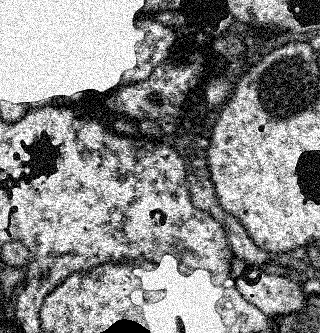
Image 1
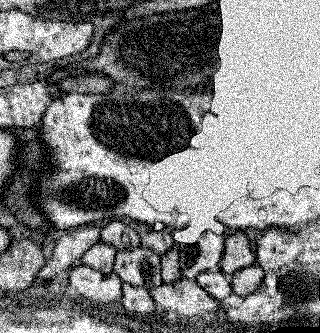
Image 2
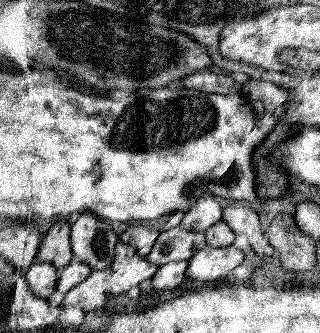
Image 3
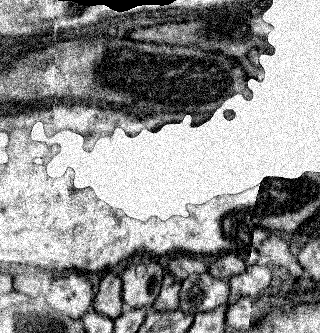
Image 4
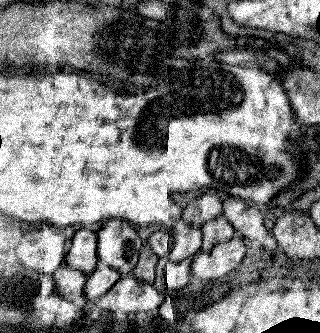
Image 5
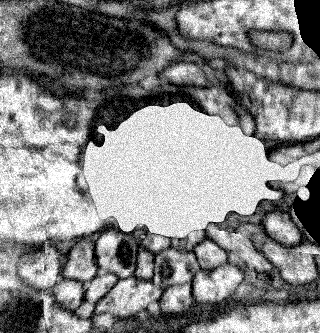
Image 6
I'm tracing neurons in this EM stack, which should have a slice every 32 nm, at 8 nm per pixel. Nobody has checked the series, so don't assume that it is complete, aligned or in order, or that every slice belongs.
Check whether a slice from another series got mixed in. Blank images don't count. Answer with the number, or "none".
1

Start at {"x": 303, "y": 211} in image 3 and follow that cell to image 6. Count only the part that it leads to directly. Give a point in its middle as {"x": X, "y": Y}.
{"x": 280, "y": 227}

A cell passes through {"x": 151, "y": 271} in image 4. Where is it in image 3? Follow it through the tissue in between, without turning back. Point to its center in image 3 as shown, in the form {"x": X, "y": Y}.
{"x": 93, "y": 241}

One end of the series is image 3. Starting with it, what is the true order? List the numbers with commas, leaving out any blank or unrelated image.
3, 6, 2, 5, 4

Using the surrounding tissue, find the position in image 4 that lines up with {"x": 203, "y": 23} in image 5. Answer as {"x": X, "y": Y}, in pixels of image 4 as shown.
{"x": 220, "y": 74}

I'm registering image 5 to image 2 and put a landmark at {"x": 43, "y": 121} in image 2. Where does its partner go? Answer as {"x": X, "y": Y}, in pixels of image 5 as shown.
{"x": 289, "y": 113}

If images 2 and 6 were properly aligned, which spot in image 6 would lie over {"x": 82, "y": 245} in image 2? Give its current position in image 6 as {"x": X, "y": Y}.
{"x": 225, "y": 242}

